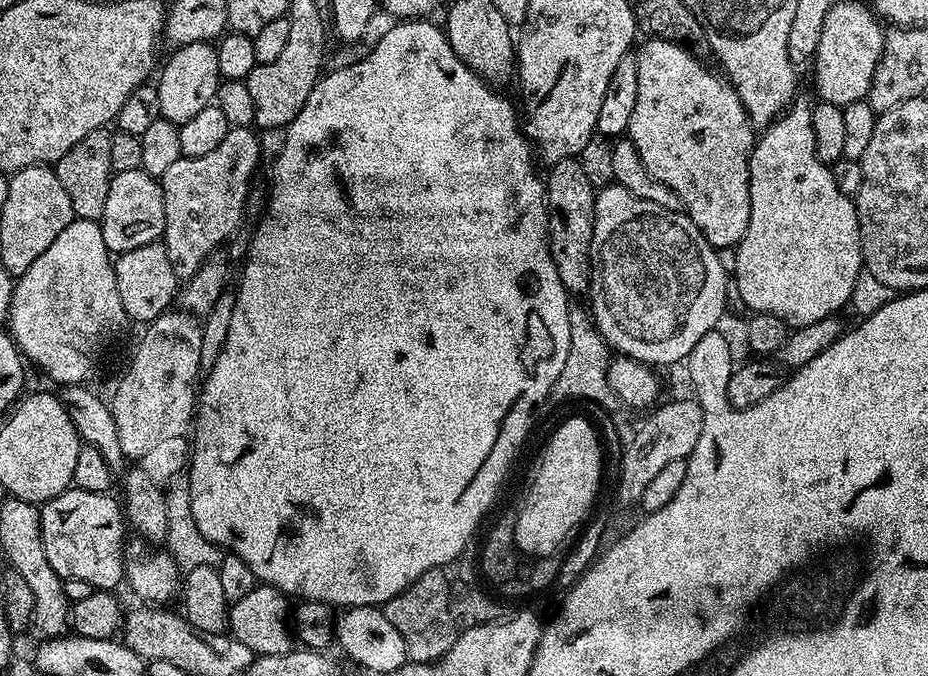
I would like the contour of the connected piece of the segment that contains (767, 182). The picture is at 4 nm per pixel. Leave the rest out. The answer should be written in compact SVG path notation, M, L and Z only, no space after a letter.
M793 99L792 103L784 109L780 117L768 125L759 133L752 149L752 157L748 163L750 170L750 226L746 226L746 234L741 238L739 244L734 249L736 255L736 276L734 272L734 292L740 295L742 303L748 307L749 313L761 312L762 314L774 314L774 318L782 318L789 329L810 326L810 322L818 322L821 318L835 316L841 310L840 307L852 296L852 291L856 288L856 279L862 276L862 257L860 254L860 223L853 197L842 194L838 190L838 182L834 182L834 174L829 165L823 164L814 150L814 126L812 125L811 103Z

